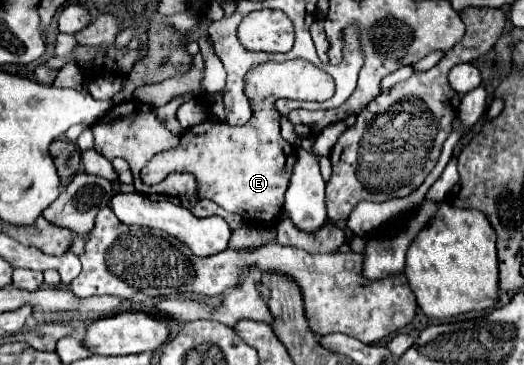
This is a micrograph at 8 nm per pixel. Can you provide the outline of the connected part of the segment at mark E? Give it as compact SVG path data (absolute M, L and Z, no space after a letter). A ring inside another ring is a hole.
M293 59L283 63L261 63L247 73L245 93L253 105L253 117L241 127L229 127L225 123L205 121L187 129L181 135L181 145L171 151L155 155L141 171L141 179L147 185L163 181L171 171L187 171L197 177L197 191L201 199L209 199L227 211L261 217L277 217L283 207L283 195L289 187L291 171L295 165L295 149L283 141L279 133L279 113L273 103L281 97L293 95L294 100L325 101L335 93L335 81L329 73L315 67L305 59Z

